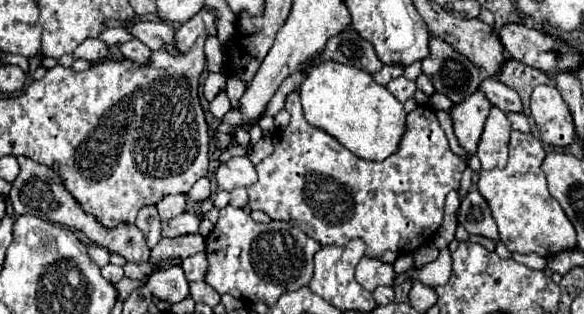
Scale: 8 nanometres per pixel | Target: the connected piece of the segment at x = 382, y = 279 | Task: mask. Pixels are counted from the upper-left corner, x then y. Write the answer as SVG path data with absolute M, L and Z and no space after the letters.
M363 257L355 269L355 279L361 287L367 291L375 291L381 285L393 285L395 273L393 267L387 263L381 263L379 259Z

